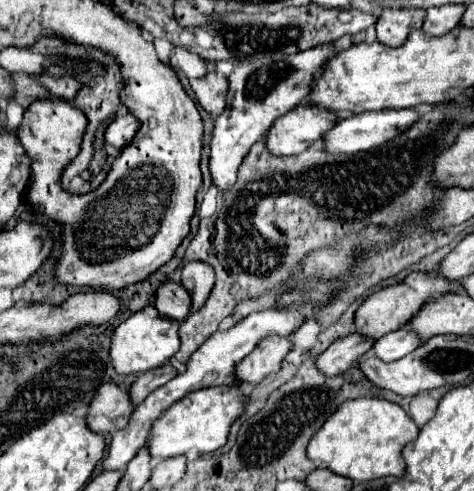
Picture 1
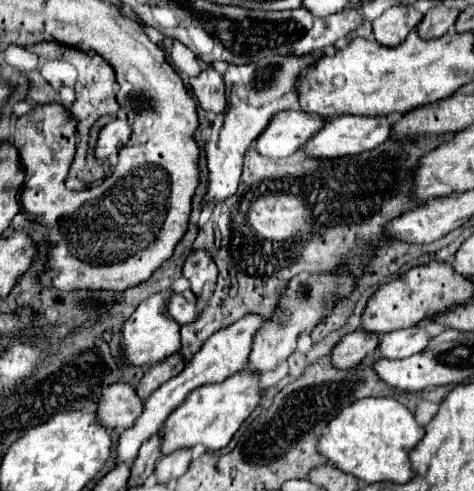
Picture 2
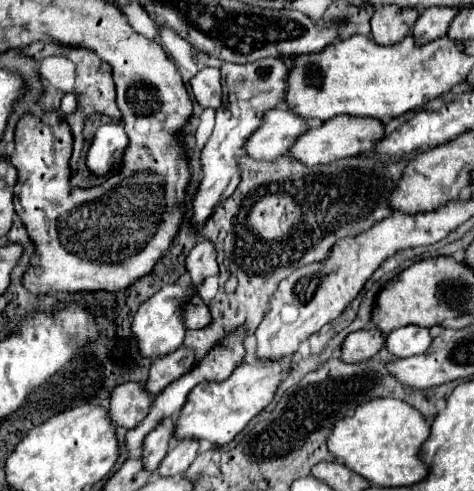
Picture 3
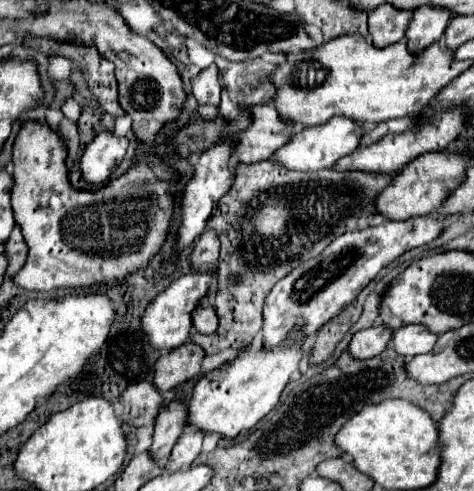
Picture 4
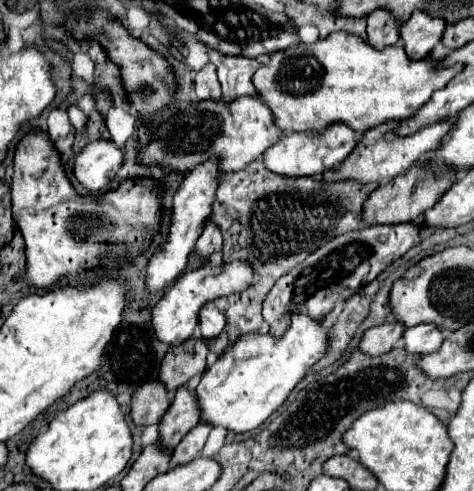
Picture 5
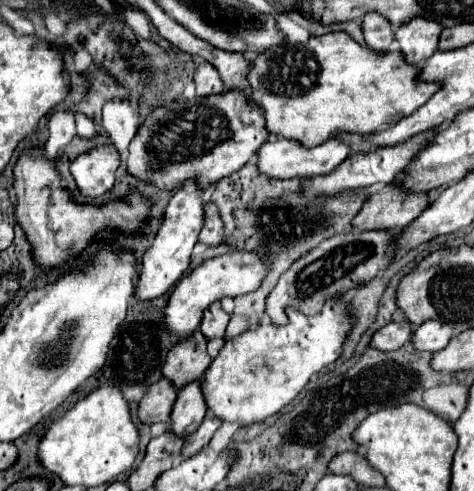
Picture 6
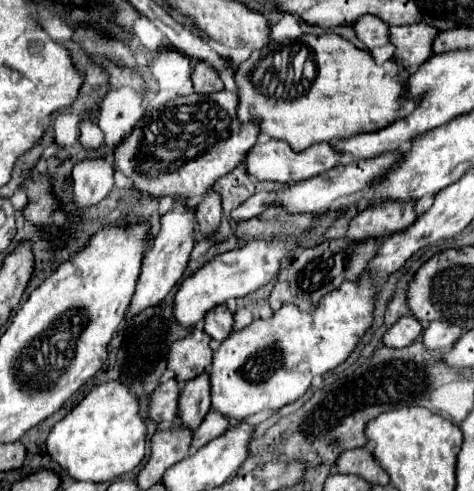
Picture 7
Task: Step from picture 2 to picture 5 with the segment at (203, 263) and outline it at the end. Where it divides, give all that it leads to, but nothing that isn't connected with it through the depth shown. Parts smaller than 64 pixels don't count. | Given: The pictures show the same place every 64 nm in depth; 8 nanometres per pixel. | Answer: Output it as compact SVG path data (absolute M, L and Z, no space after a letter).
M208 222L202 236L196 242L196 250L200 256L212 256L222 250L222 232L214 222Z

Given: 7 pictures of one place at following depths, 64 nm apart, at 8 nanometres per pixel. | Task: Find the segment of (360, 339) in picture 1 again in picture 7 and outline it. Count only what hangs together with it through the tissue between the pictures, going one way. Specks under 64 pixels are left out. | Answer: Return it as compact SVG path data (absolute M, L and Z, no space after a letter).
M404 316L384 334L384 344L390 348L404 348L408 344L414 344L420 338L422 330L424 326L420 324L420 320L416 320L414 316Z

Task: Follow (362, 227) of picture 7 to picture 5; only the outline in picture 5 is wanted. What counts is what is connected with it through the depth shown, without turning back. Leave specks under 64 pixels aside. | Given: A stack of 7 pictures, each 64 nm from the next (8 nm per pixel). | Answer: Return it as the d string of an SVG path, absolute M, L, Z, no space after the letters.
M414 164L404 176L396 176L394 180L386 182L384 186L378 186L372 196L364 202L364 212L362 212L362 224L364 226L374 226L374 224L404 224L404 222L416 222L424 214L424 210L432 208L440 196L454 184L456 176L442 174L442 176L432 176L432 172L424 170L422 164Z

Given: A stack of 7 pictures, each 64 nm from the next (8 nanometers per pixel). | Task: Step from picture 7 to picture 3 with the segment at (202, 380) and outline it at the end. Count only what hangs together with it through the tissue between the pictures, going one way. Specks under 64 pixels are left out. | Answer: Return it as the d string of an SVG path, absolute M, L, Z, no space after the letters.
M168 416L166 420L162 420L162 422L154 428L152 434L146 436L142 458L144 458L144 466L146 466L148 470L156 470L156 468L160 466L162 458L166 456L166 452L168 452L168 448L170 448L170 442L172 442L172 428L174 428L174 424L176 424L174 418Z

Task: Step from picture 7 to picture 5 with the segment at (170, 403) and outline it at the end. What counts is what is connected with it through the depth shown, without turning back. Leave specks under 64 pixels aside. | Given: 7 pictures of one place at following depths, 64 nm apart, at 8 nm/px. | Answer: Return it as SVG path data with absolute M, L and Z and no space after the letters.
M146 382L142 388L138 388L132 396L130 404L130 416L134 424L148 426L148 424L158 424L164 416L164 412L170 406L168 390L164 384L156 382Z

